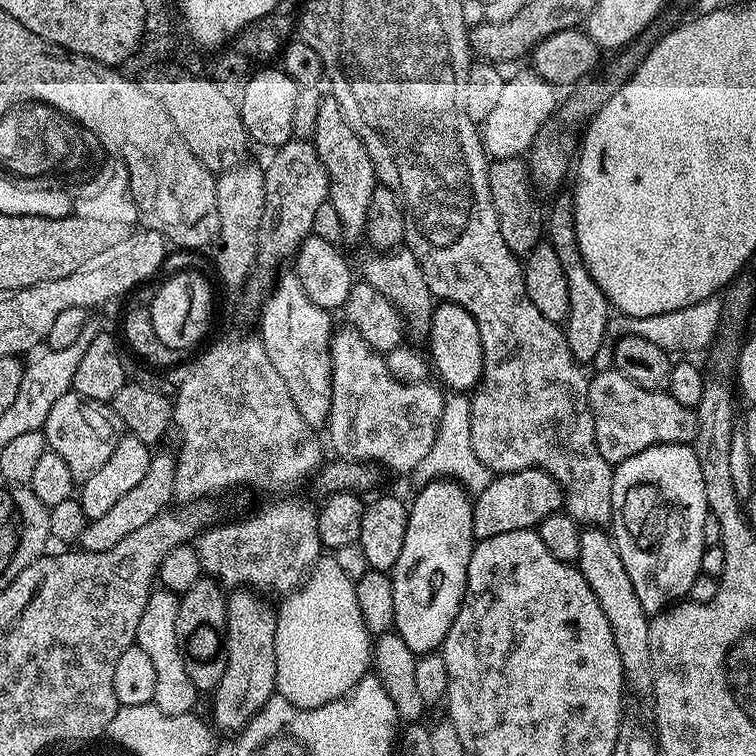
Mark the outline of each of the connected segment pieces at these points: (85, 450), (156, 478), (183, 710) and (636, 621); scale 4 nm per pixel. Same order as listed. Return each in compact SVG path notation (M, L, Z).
M71 391L62 394L62 398L54 402L42 431L48 440L49 449L62 454L62 458L66 458L66 464L70 466L70 474L74 474L78 482L83 482L102 470L102 465L106 458L110 458L114 446L118 446L122 425L111 403L94 402Z
M157 451L150 462L150 470L146 470L146 478L142 478L142 482L138 482L138 486L133 486L107 514L102 514L102 518L89 520L88 525L80 535L79 547L86 552L110 550L110 546L122 542L122 538L134 534L134 530L140 529L145 522L150 522L150 518L154 518L159 512L165 511L173 503L175 492L175 455L171 451Z
M154 590L146 602L146 610L142 610L142 619L138 621L138 630L136 631L135 647L146 650L151 664L154 666L154 698L152 703L162 710L162 714L186 714L195 709L198 693L194 682L190 682L190 674L186 674L186 661L184 660L184 651L180 649L178 642L178 606L180 605L180 596L175 592L167 590Z
M600 526L585 527L580 534L578 558L575 563L586 578L590 590L594 590L594 598L598 598L598 606L602 606L602 614L606 614L606 622L610 622L610 630L614 634L614 646L618 646L618 658L624 667L627 687L631 691L633 688L636 692L651 693L652 667L648 629L650 616L642 610L642 602L638 602L638 594L634 594L630 574L626 574L626 566L622 566L622 558L618 554L611 531Z

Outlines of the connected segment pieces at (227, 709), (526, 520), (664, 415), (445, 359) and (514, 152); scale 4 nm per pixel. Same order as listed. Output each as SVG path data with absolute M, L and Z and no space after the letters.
M243 586L228 596L226 614L226 674L214 689L212 716L224 734L241 732L262 710L262 706L276 692L276 659L274 658L274 634L277 609L264 600L259 591Z
M527 468L493 475L490 486L486 486L486 490L475 493L472 506L472 535L476 540L485 540L494 538L494 534L502 534L510 530L535 529L549 512L561 511L563 503L564 494L559 482L550 473L543 472L540 468Z
M600 370L595 374L597 376L593 375L588 381L588 405L594 418L598 454L602 454L602 458L606 458L606 462L615 466L655 444L692 444L695 441L698 430L695 411L680 405L667 390L663 392L646 390L642 386L630 382L630 378L626 378L615 370Z
M440 302L433 307L426 352L434 372L440 375L439 383L445 389L453 388L450 389L453 393L468 394L479 384L480 376L484 373L482 338L478 322L474 322L474 318L462 306Z
M535 71L509 75L502 86L502 95L490 118L482 121L482 139L485 153L493 161L515 160L523 157L536 141L536 135L553 119L558 108L557 89L550 82L537 76Z

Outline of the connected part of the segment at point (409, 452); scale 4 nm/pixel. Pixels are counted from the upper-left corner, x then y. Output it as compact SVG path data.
M344 326L341 332L340 329L333 331L328 349L332 363L332 397L326 433L335 455L341 460L375 462L394 472L413 473L419 469L420 461L434 443L445 393L435 383L398 382L390 374L384 356L373 350L351 326Z

